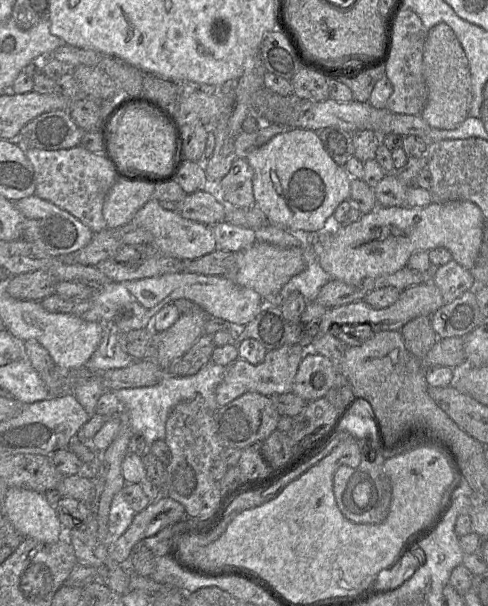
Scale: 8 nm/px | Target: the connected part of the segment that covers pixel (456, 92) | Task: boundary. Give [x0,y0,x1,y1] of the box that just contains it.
[420,22,471,129]

